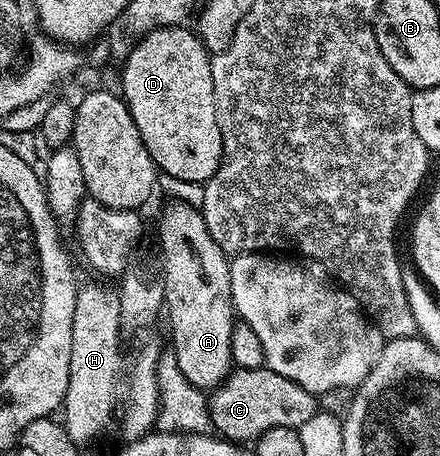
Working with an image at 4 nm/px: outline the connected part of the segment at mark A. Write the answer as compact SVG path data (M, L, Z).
M174 199L163 211L158 221L158 245L162 248L160 272L166 292L164 317L170 320L170 345L176 362L195 388L212 391L232 371L232 335L236 326L236 310L232 303L231 258L220 247L220 243L212 239L206 220L202 218L201 208L187 205L181 199Z

